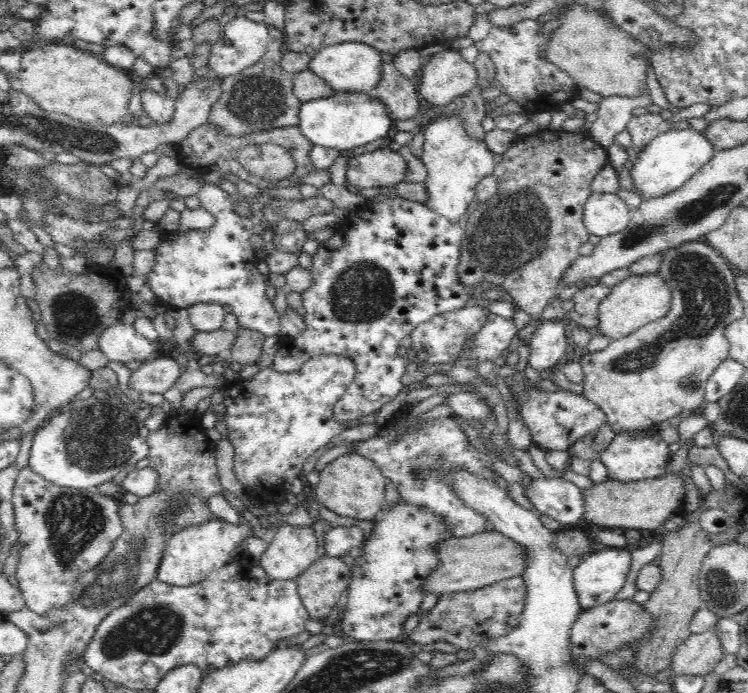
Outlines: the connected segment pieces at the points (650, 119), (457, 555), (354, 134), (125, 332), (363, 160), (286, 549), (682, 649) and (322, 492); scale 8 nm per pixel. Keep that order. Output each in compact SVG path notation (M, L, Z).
M648 113L644 116L633 116L626 130L632 136L634 146L642 149L660 134L670 130L687 130L689 127L690 122L686 119L682 122L673 123L666 120L666 118L662 118L659 114Z
M484 530L469 537L451 536L438 542L436 553L438 553L439 566L431 573L426 585L423 585L425 595L477 590L482 586L521 576L527 570L527 560L522 545L496 530Z
M338 92L329 98L304 102L299 112L299 130L313 145L351 152L370 142L382 138L390 139L394 132L392 119L387 114L385 106L373 94L364 94L364 102L354 102L350 94Z
M120 320L109 326L99 338L99 349L116 362L126 363L132 360L151 361L163 354L159 343L142 336L133 325Z
M385 145L383 149L352 157L347 164L346 181L358 189L390 187L401 183L406 174L406 160Z
M281 522L266 551L260 556L260 565L274 580L298 579L308 567L318 561L318 538L310 525Z
M710 628L701 634L691 636L678 646L670 660L670 676L702 675L703 677L716 668L716 664L725 656L717 628Z
M346 453L328 463L319 473L319 483L314 487L315 500L340 516L360 520L375 520L384 507L386 477L378 465L358 453Z

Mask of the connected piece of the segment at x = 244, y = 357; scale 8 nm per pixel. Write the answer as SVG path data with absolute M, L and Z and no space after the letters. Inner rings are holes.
M250 328L237 330L237 337L227 354L229 362L240 364L256 364L262 354L262 347L265 336L260 331Z

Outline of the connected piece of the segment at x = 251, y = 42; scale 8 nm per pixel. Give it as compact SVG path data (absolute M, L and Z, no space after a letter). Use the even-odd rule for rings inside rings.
M236 17L222 26L222 38L211 45L208 67L225 77L252 66L266 52L268 26L247 17Z

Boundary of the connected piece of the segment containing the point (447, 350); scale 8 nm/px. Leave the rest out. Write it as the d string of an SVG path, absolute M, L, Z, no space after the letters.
M466 305L464 308L434 315L429 321L421 322L411 332L412 343L417 359L430 364L450 364L458 358L464 348L464 342L473 336L488 322L490 312L478 305Z

